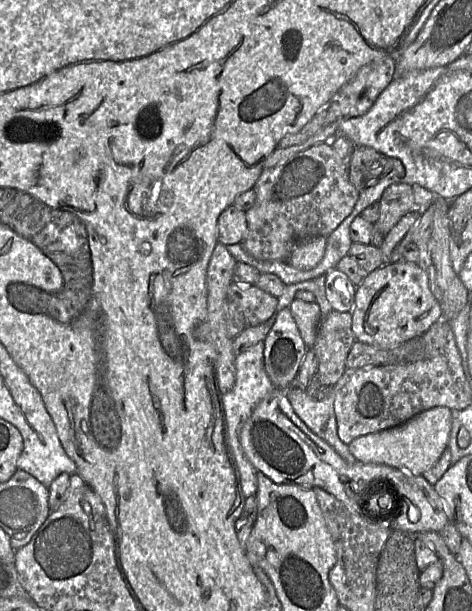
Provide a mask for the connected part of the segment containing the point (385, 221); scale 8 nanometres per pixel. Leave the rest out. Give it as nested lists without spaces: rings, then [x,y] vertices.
[[[395,183],[388,186],[380,200],[377,227],[383,235],[387,235],[398,221],[414,209],[412,186],[407,183]]]

